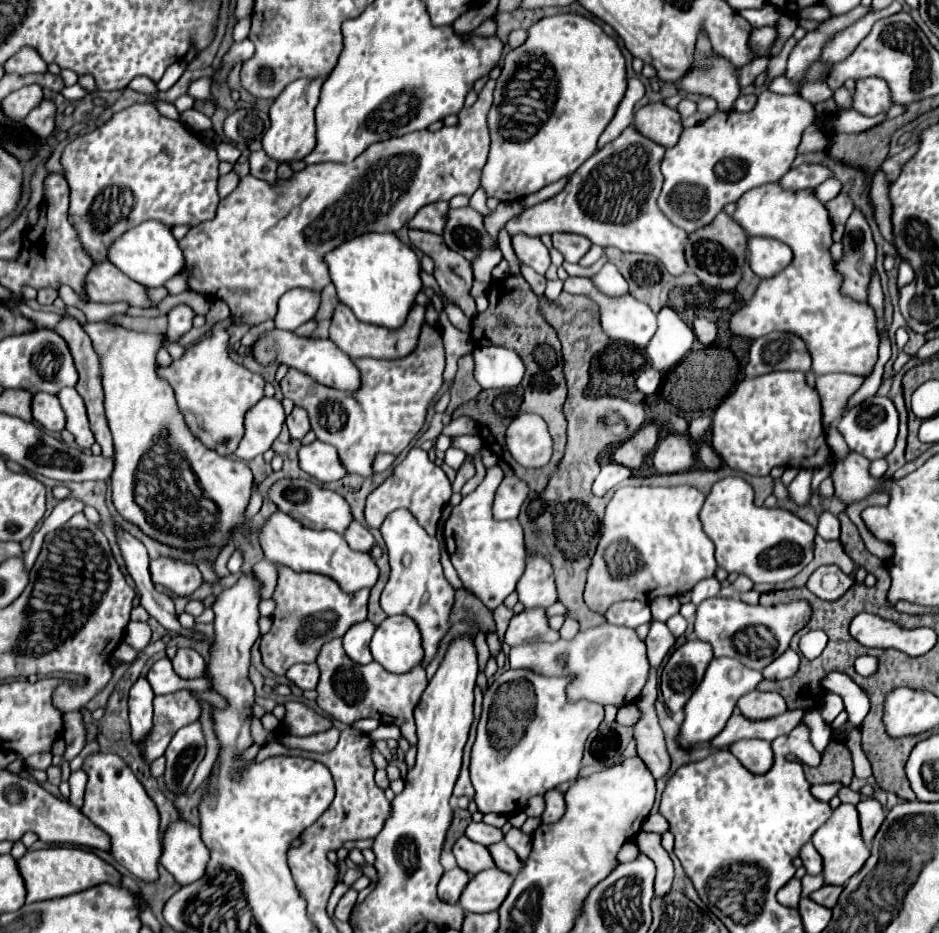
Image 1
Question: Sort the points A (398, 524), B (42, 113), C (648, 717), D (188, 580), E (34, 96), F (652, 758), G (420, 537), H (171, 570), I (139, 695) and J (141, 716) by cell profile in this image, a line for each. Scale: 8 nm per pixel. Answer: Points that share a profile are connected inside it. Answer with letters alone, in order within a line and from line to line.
A G
B
C F
D H
E
I J

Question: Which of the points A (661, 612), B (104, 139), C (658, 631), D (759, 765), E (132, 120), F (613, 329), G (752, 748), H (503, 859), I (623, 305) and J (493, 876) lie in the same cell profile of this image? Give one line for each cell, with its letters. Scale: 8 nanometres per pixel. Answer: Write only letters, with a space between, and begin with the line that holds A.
A
B E
C
D G
F I
H
J

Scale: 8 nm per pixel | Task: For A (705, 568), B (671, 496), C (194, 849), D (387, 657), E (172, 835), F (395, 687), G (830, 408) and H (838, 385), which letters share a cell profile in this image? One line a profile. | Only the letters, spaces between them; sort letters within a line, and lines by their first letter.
A B
C E
D
F
G H

